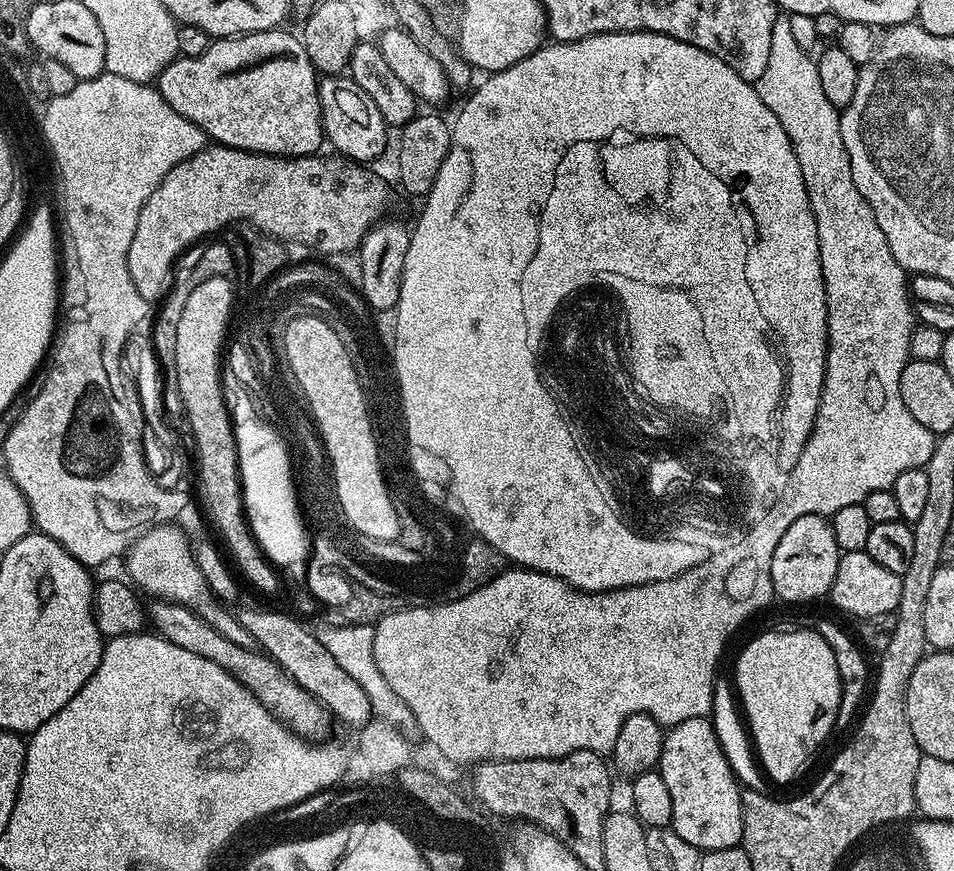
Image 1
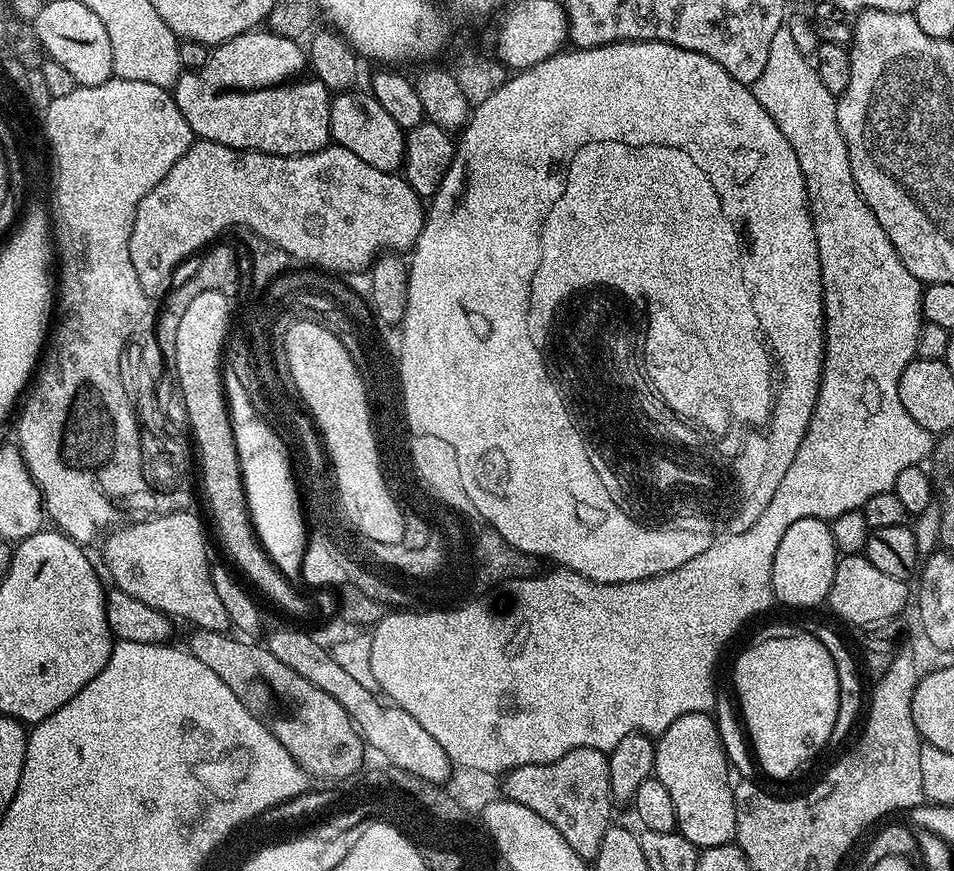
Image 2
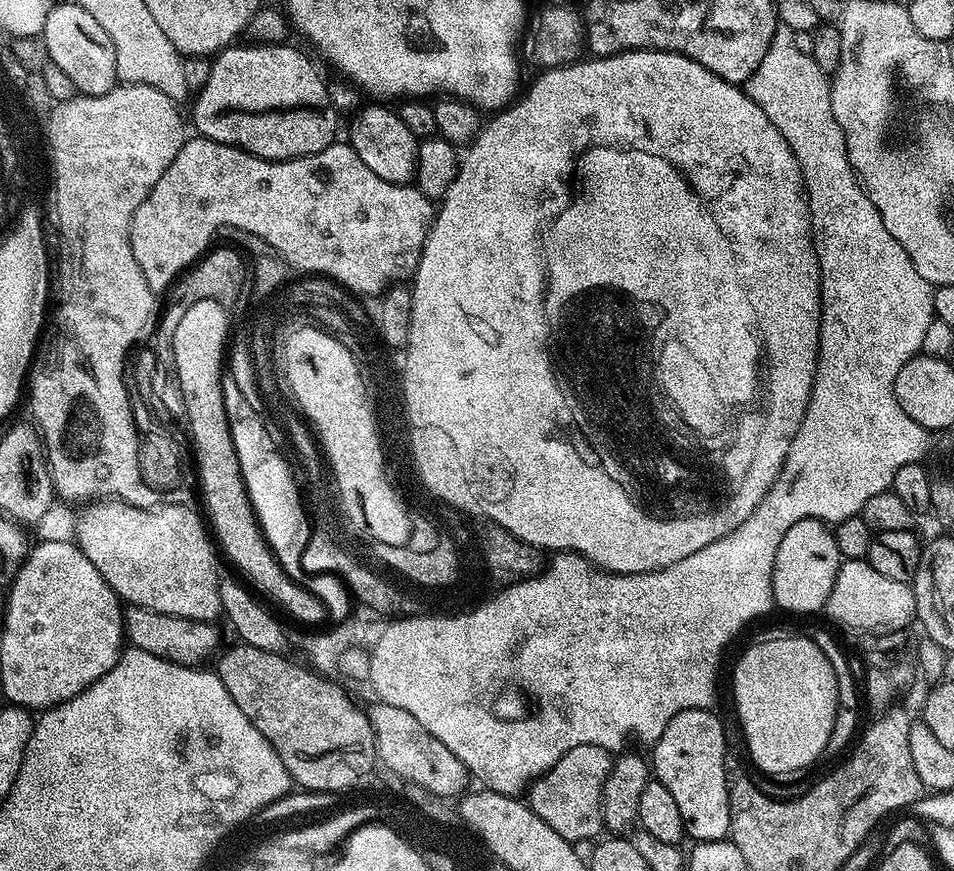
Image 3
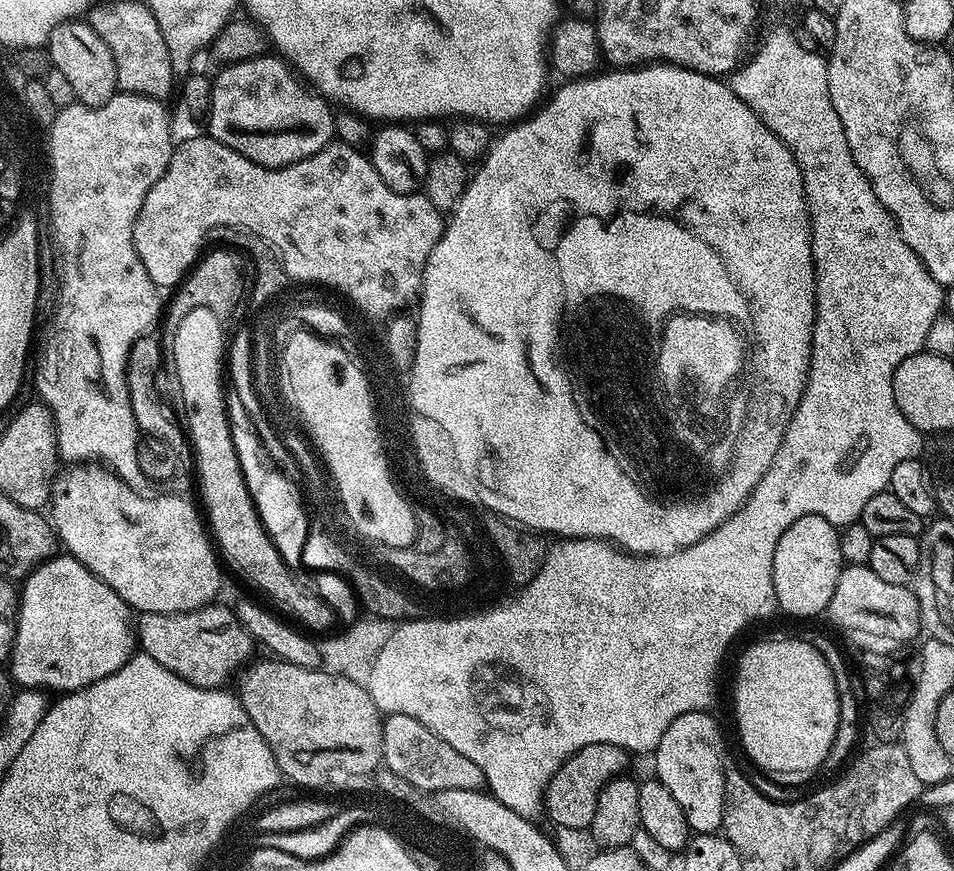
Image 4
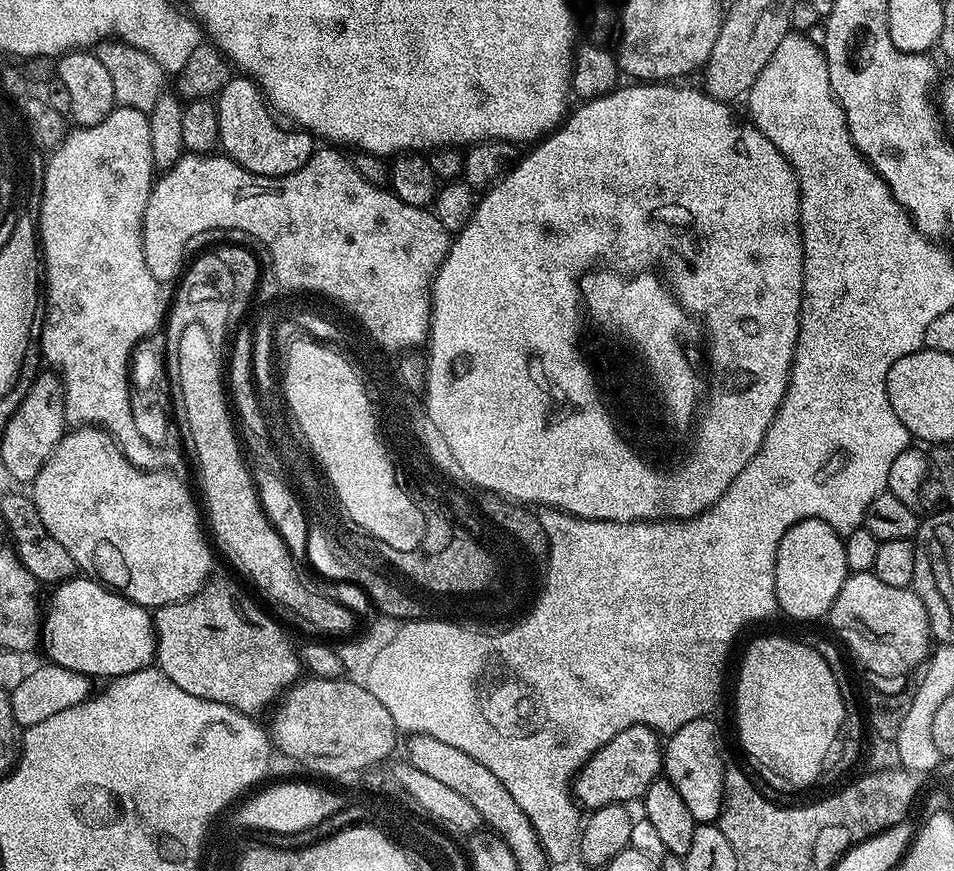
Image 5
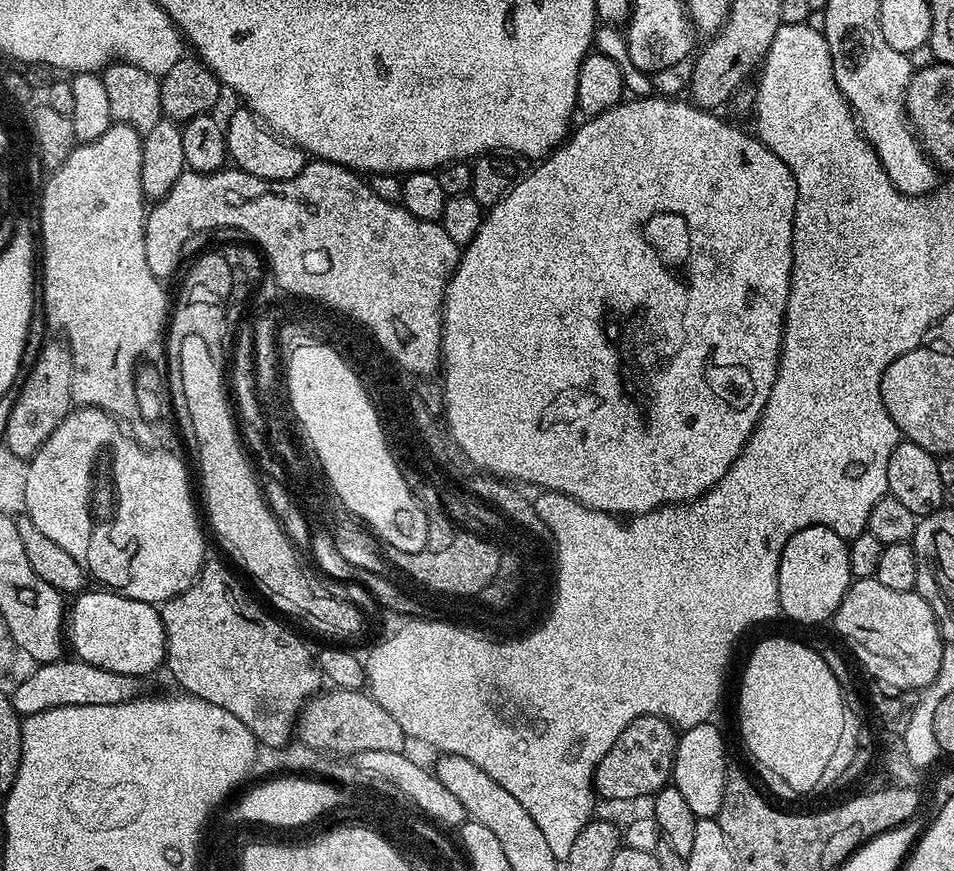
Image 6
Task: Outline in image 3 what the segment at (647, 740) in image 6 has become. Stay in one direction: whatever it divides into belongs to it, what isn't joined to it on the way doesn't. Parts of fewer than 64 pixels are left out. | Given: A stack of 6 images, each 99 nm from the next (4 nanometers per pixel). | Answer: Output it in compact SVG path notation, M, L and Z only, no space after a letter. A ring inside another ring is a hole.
M593 744L566 750L566 754L554 762L547 774L532 781L526 792L528 807L534 810L534 814L538 814L538 818L542 818L542 822L546 822L546 826L550 826L550 830L562 834L564 840L595 841L605 831L600 799L613 759L613 753Z

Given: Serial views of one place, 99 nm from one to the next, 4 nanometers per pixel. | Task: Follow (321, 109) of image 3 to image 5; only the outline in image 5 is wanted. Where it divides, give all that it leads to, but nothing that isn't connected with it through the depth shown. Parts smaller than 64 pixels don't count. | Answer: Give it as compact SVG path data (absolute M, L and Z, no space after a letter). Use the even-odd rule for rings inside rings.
M233 75L232 81L218 93L215 106L220 131L219 147L234 162L259 176L294 174L294 170L306 166L318 147L311 132L295 127L283 128L275 120L277 117L265 97L264 89L247 75Z

